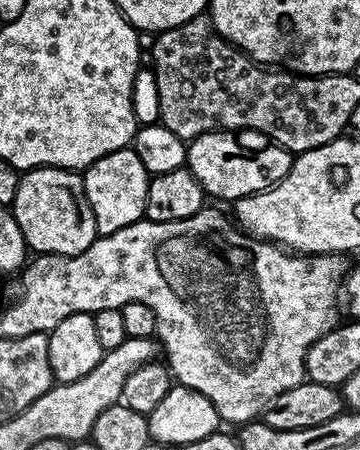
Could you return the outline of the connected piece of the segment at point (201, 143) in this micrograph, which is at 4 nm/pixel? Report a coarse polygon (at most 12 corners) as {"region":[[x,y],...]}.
{"region":[[231,131],[187,145],[185,168],[208,198],[234,203],[276,185],[282,145],[250,153]]}

